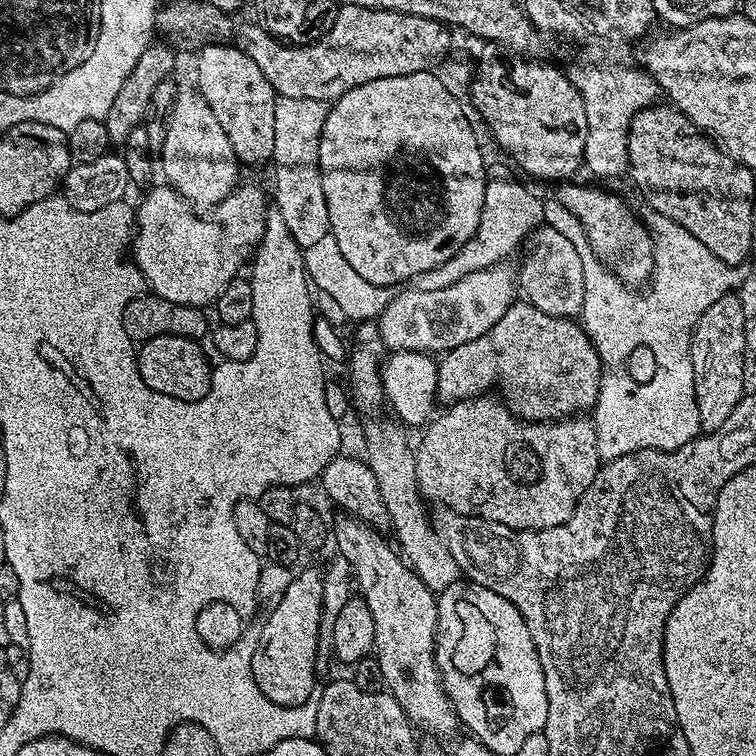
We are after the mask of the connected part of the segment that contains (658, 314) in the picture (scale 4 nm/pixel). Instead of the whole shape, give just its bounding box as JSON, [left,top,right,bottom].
[544,198,748,462]

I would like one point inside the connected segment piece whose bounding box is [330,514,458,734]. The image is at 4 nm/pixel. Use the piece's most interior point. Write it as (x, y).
(405, 615)

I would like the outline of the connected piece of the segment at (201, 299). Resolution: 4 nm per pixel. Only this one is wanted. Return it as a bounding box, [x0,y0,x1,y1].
[130,182,270,308]

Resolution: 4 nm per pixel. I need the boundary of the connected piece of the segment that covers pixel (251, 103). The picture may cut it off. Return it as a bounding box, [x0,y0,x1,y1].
[195,43,277,165]

